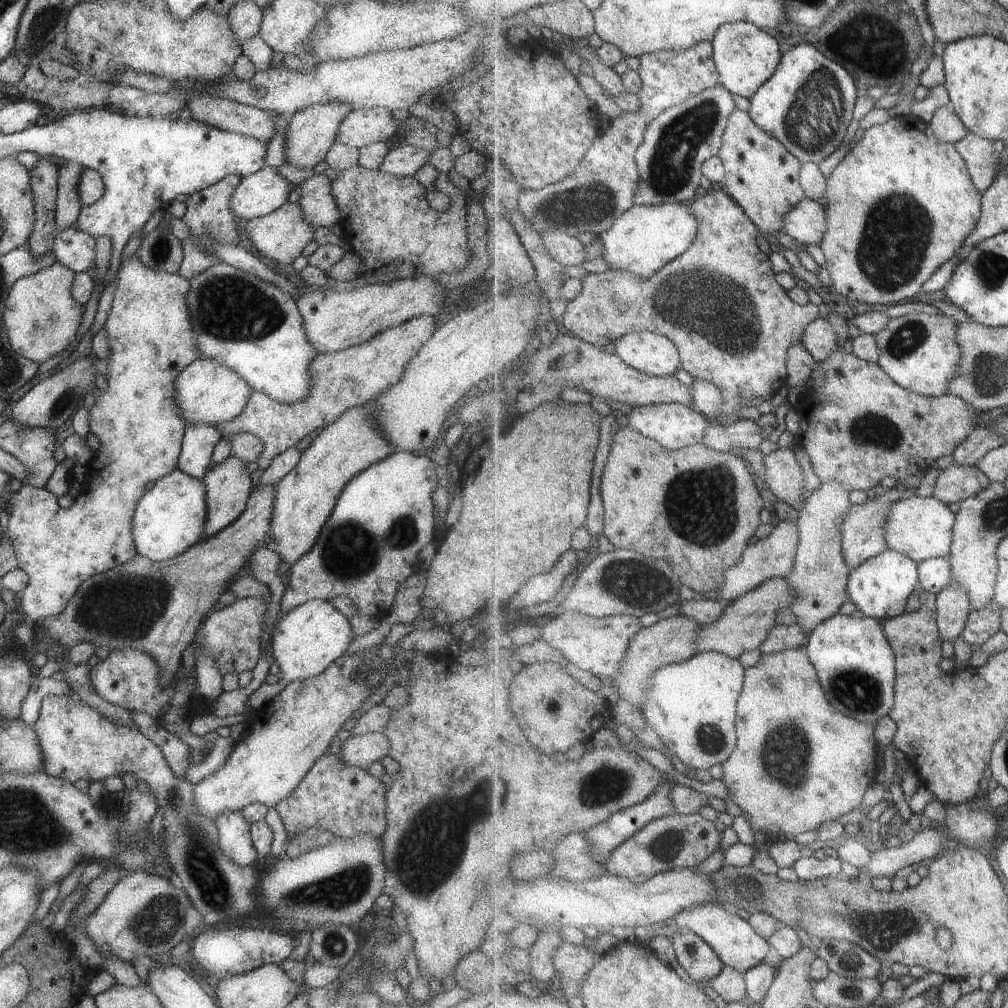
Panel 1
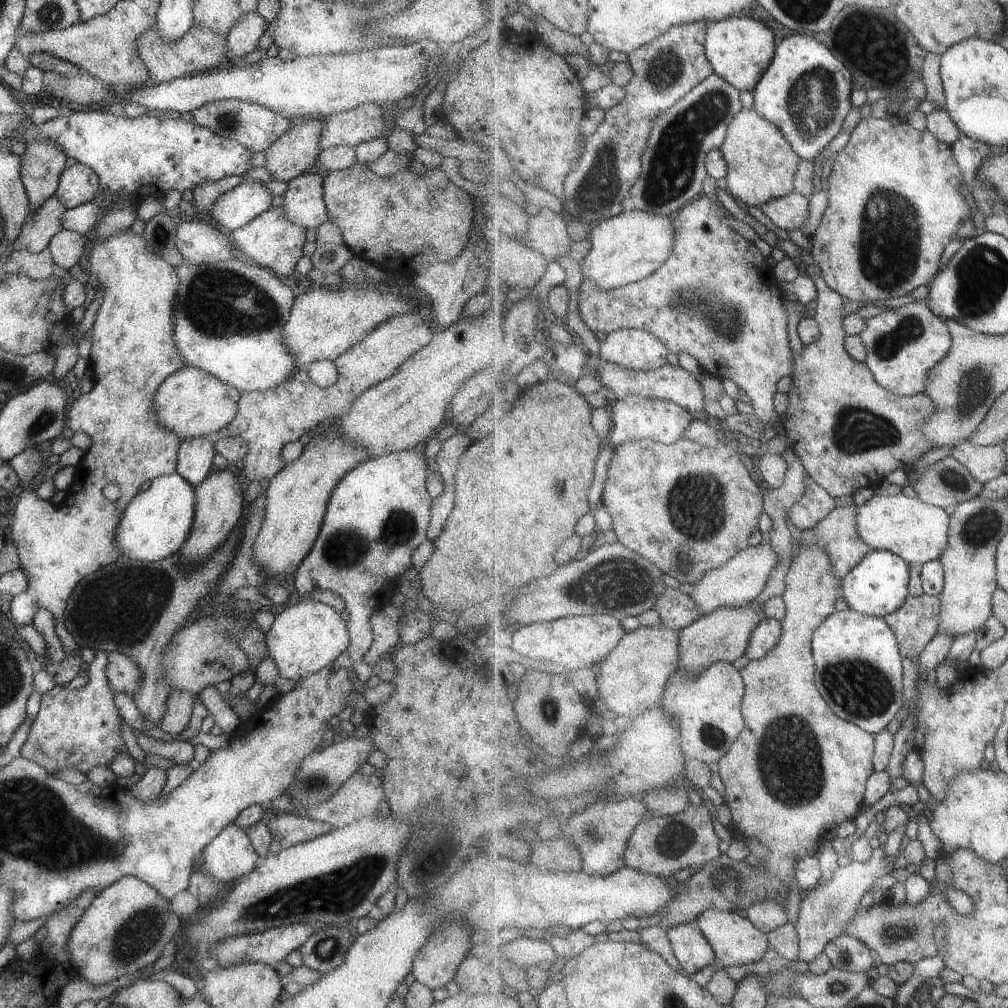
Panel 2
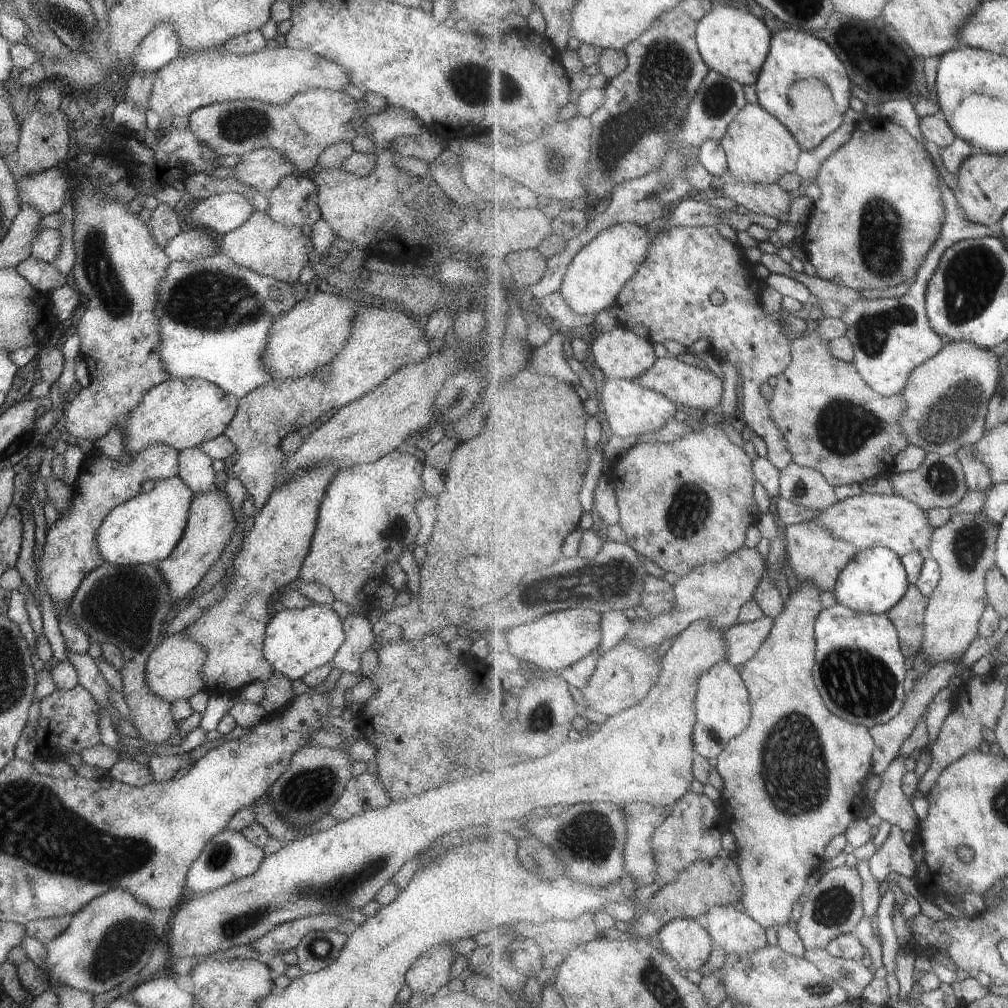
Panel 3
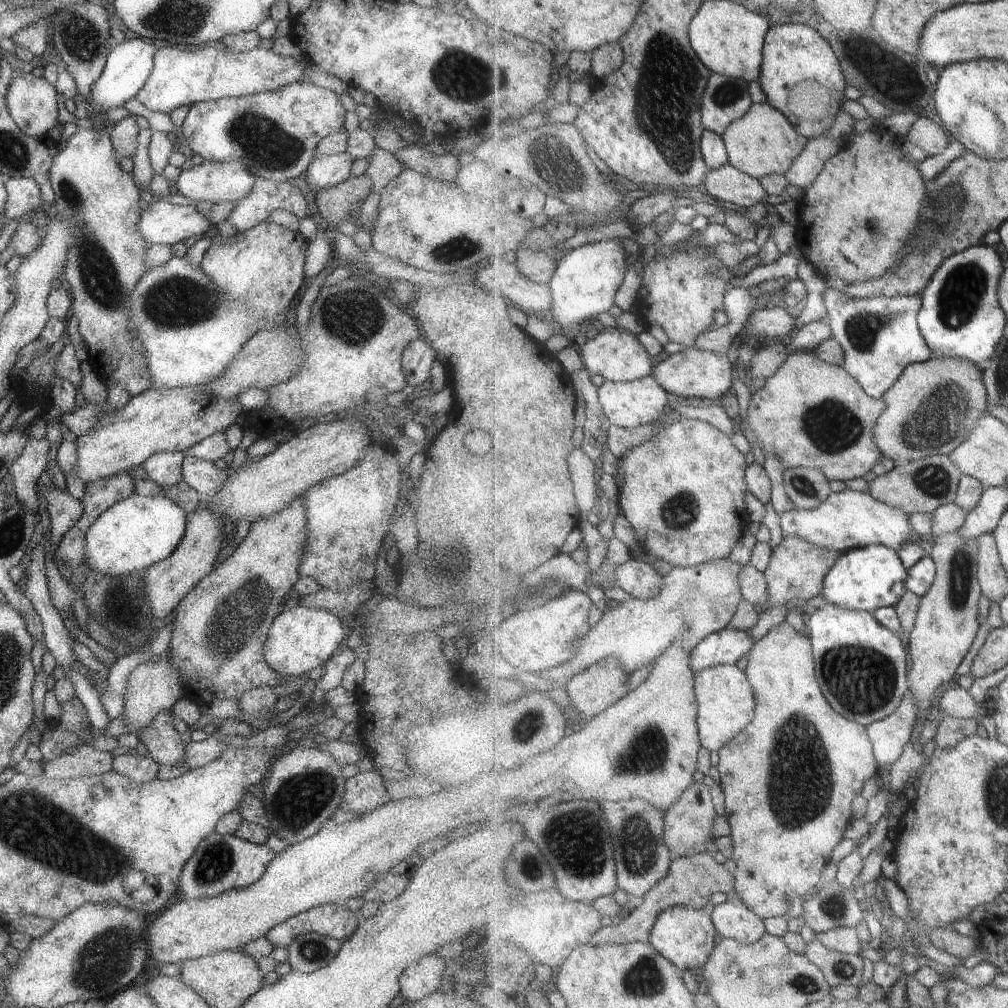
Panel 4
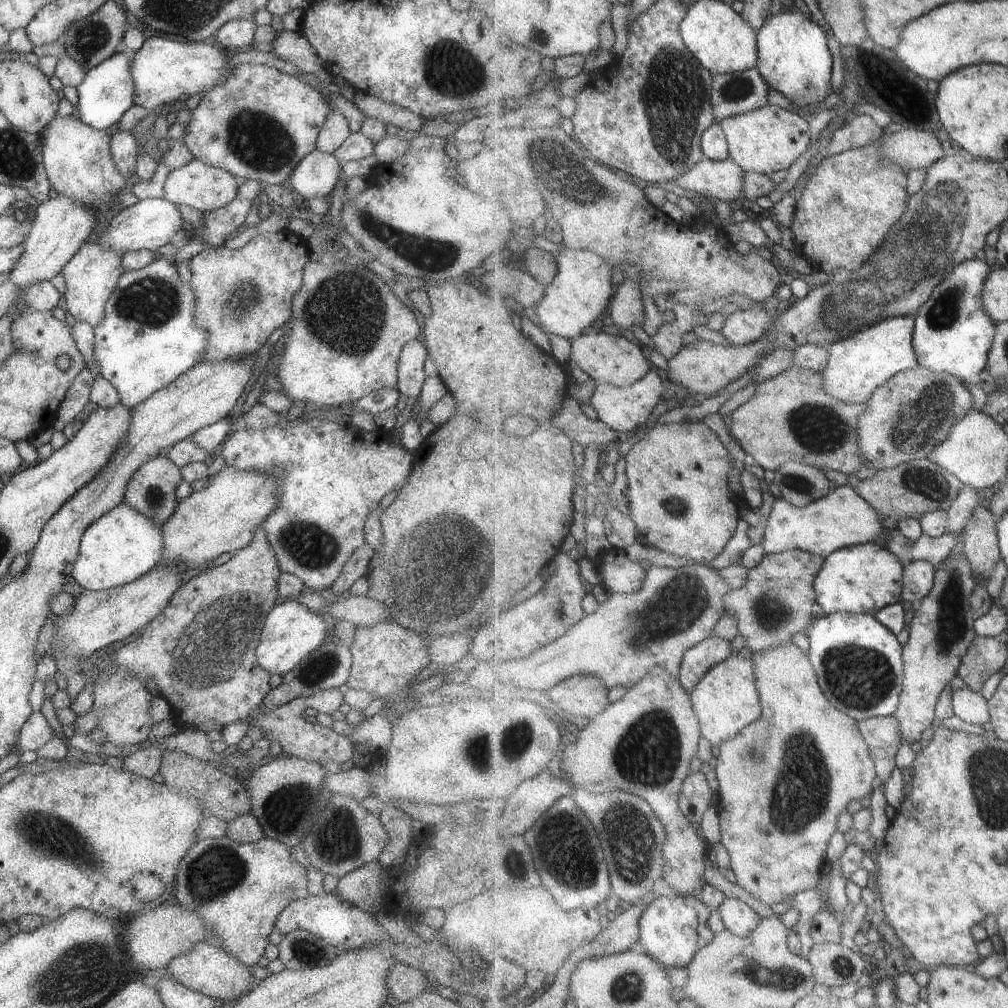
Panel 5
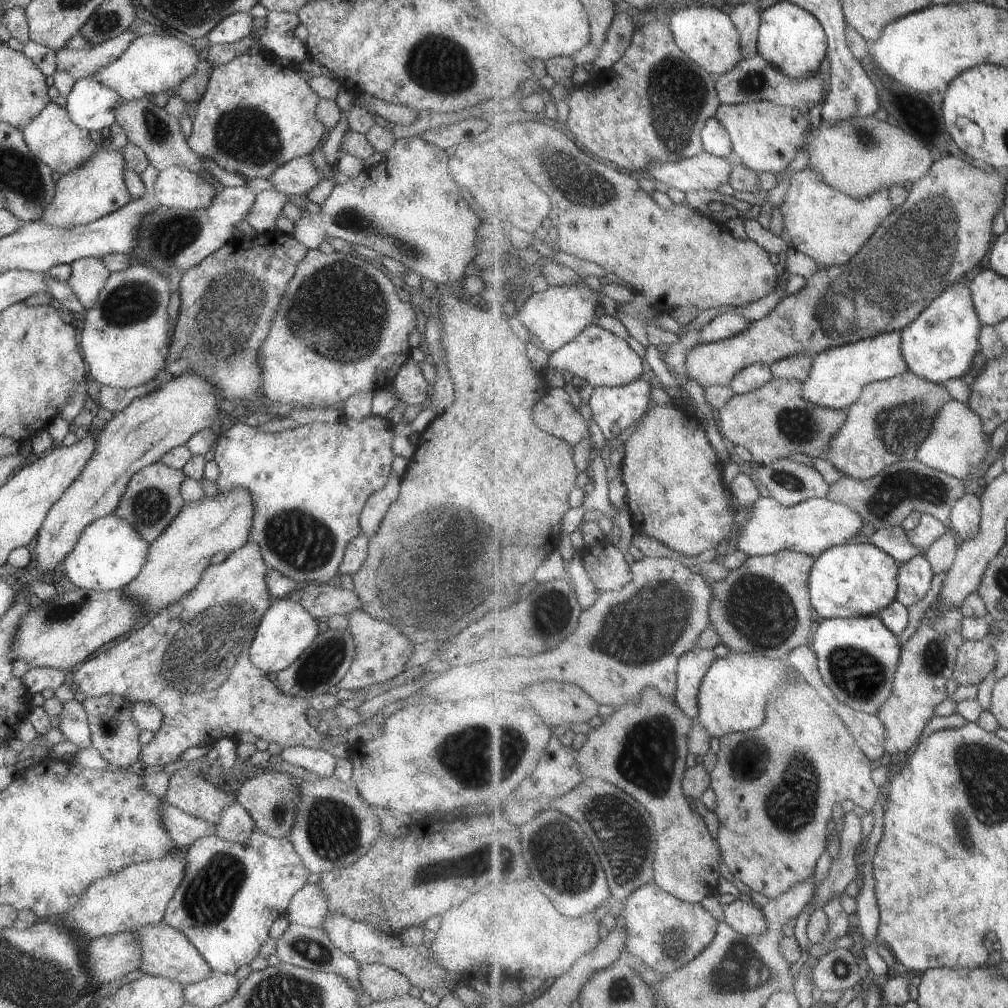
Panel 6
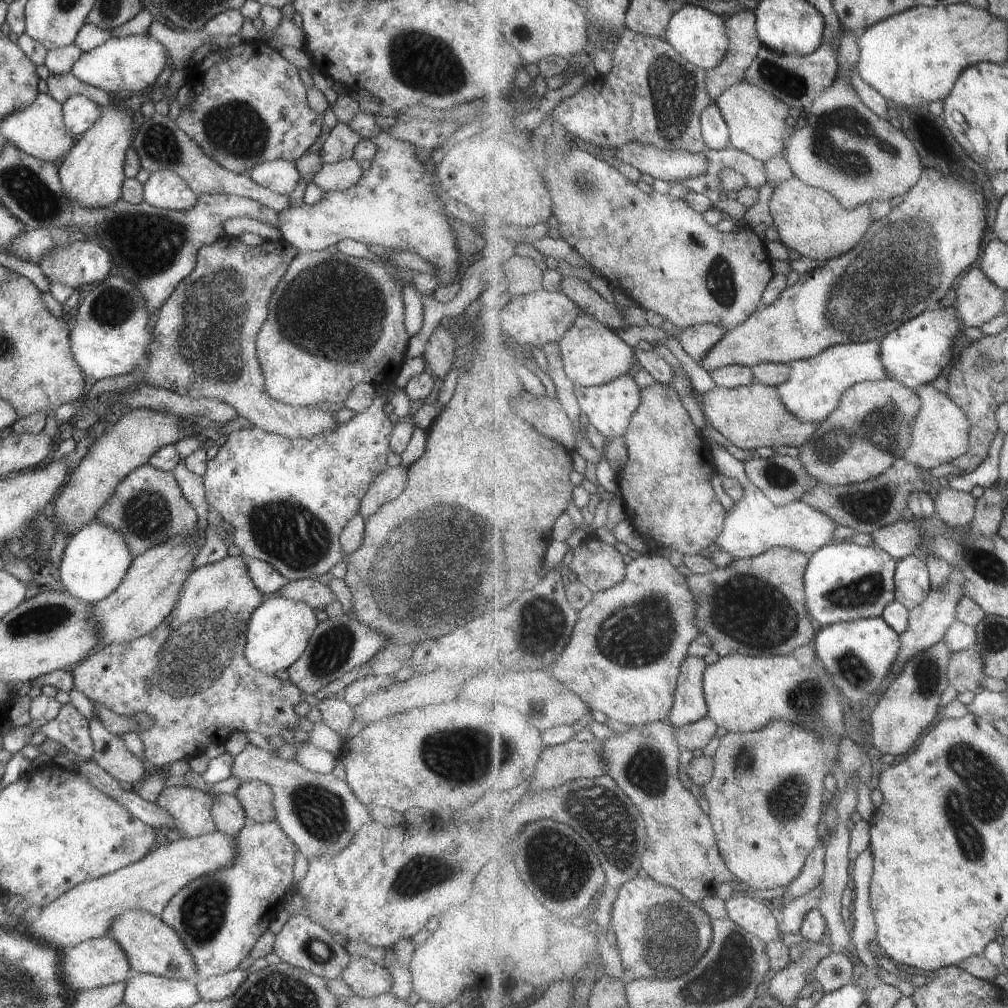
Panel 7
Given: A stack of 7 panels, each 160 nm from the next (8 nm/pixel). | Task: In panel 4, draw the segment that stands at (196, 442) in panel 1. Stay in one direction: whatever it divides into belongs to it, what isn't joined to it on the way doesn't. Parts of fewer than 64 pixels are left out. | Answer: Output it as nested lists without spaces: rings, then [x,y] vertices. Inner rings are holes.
[[[184,456],[181,466],[182,481],[197,492],[198,496],[206,496],[217,492],[217,486],[226,472],[217,470],[211,462]]]

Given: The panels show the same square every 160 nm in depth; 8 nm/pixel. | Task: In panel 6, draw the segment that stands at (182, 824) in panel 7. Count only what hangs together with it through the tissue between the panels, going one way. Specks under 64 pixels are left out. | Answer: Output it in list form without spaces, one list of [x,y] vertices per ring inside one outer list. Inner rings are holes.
[[[181,769],[169,776],[162,800],[167,805],[215,826],[220,820],[222,809],[235,802],[235,796],[219,790],[211,782],[187,769]]]

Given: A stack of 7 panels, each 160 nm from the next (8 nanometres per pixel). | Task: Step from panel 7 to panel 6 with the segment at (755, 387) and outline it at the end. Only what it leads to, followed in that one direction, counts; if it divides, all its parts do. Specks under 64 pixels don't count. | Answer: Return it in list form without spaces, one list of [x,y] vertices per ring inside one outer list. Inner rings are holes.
[[[772,379],[766,386],[748,394],[738,393],[720,410],[719,429],[730,445],[740,445],[752,455],[753,464],[770,466],[791,454],[827,459],[830,443],[848,422],[848,412],[809,403],[804,397],[804,383],[792,379]]]

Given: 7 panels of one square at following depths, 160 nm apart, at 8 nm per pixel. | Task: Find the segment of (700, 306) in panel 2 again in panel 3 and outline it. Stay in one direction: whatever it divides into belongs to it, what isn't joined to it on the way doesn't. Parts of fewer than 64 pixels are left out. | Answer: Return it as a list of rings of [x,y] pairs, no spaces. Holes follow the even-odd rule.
[[[667,225],[663,232],[654,230],[654,237],[648,249],[648,258],[637,270],[633,279],[622,289],[620,297],[611,309],[611,314],[637,336],[648,339],[652,343],[677,341],[683,347],[693,346],[697,340],[706,338],[710,344],[710,352],[718,361],[729,361],[737,372],[742,373],[744,382],[744,400],[741,402],[741,415],[751,430],[758,435],[768,448],[769,462],[783,472],[793,461],[789,444],[781,434],[780,427],[773,420],[769,403],[760,399],[761,386],[771,377],[779,377],[792,365],[791,335],[782,326],[782,312],[767,314],[761,308],[761,296],[764,281],[753,274],[755,262],[751,251],[743,250],[739,244],[729,242],[719,234],[713,226],[677,227]],[[720,290],[725,301],[721,306],[711,302],[711,294]]]

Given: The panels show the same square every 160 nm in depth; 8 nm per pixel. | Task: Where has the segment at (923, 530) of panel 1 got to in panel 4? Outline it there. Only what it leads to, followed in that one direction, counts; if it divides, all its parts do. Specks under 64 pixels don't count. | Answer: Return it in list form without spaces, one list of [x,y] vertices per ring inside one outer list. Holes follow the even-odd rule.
[[[849,489],[833,492],[816,510],[805,511],[795,508],[783,512],[780,515],[780,528],[783,539],[799,536],[815,546],[825,550],[835,550],[841,554],[872,545],[884,545],[898,552],[914,531],[909,522],[909,515],[903,510],[879,502],[867,492],[855,492]]]

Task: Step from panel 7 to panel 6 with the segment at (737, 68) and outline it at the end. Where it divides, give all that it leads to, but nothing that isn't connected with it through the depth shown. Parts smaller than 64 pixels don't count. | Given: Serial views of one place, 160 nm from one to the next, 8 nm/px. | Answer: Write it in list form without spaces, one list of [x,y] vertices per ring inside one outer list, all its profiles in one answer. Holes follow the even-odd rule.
[[[755,1],[732,5],[728,8],[728,16],[735,24],[737,31],[740,32],[741,51],[743,51],[744,59],[754,58],[755,55],[758,55],[762,12],[763,10]]]

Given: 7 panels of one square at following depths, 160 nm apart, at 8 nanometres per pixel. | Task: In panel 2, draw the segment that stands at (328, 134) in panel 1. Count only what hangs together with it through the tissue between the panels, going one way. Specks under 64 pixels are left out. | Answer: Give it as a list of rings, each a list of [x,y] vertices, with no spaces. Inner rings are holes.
[[[305,117],[291,121],[289,130],[265,149],[263,167],[271,180],[287,183],[309,171],[319,155],[323,118]]]

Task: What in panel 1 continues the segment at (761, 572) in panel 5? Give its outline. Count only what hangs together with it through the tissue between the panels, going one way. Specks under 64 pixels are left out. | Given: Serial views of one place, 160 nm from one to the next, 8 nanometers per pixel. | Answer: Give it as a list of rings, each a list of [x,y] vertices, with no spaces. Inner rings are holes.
[[[897,482],[895,487],[890,487],[880,495],[875,495],[873,498],[867,498],[865,503],[853,505],[846,514],[843,521],[842,530],[842,547],[844,550],[844,559],[851,569],[856,569],[865,561],[875,558],[883,554],[888,549],[888,542],[884,537],[885,524],[888,522],[892,508],[905,499],[915,497],[917,487],[905,485]]]

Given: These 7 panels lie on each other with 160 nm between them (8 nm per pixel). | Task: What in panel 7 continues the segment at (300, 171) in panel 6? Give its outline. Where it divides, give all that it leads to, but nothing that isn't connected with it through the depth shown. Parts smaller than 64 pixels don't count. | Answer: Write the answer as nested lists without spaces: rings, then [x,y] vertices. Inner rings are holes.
[[[275,159],[254,166],[247,173],[252,181],[280,195],[288,195],[297,184],[299,174],[294,161]]]

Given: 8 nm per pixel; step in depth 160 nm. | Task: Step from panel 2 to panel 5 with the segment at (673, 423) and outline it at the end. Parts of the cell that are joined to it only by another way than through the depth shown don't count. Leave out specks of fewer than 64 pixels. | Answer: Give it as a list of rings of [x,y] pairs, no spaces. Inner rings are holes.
[[[655,369],[650,371],[640,382],[629,387],[601,383],[598,384],[598,388],[593,394],[591,405],[597,412],[598,419],[618,434],[625,435],[629,432],[636,432],[645,426],[649,416],[653,414],[655,406],[661,402],[661,398],[667,397],[663,396],[664,385]]]

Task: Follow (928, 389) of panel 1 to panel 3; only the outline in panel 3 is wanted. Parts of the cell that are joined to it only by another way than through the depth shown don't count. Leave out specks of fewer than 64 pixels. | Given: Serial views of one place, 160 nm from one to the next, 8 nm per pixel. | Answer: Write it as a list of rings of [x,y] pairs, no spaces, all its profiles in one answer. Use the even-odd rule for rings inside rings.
[[[943,175],[940,176],[940,188],[945,206],[944,226],[940,238],[929,252],[928,258],[925,258],[924,266],[921,266],[910,290],[900,298],[863,298],[857,302],[845,304],[845,312],[840,317],[849,326],[845,337],[849,338],[849,342],[853,344],[854,366],[868,386],[881,396],[901,395],[905,386],[908,386],[909,376],[913,370],[945,349],[944,340],[933,330],[932,324],[929,322],[928,308],[926,307],[928,287],[940,266],[943,254],[957,242],[993,236],[991,228],[975,224],[965,216],[963,206],[957,202],[953,190],[945,182]]]

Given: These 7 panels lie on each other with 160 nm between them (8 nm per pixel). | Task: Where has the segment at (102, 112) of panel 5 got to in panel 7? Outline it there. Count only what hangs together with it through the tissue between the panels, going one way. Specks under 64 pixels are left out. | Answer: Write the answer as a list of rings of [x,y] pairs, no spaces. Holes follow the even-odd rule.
[[[80,94],[71,95],[62,105],[62,121],[73,137],[81,136],[98,119],[100,110],[92,100]]]

